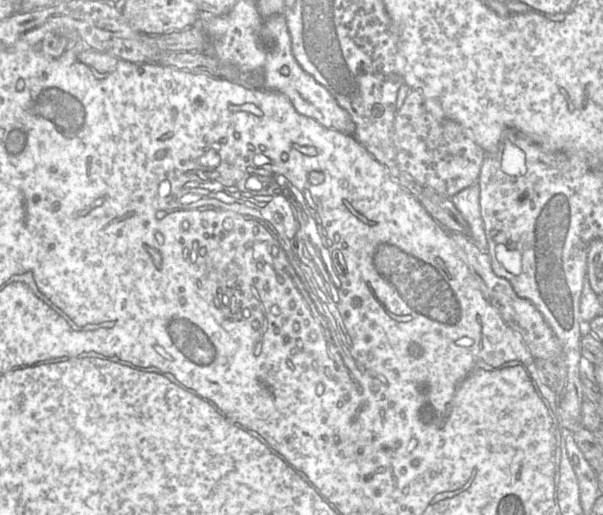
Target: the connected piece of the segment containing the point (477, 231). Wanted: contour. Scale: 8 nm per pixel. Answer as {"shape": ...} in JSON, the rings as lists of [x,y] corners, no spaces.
{"shape":[[[478,181],[450,198],[468,223],[470,239],[480,250],[487,250],[488,243],[480,210],[480,187]]]}

